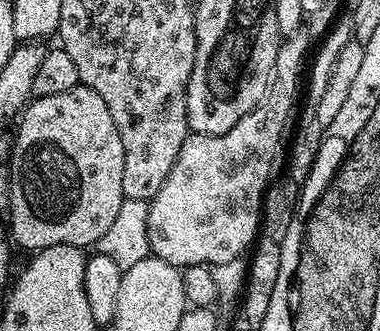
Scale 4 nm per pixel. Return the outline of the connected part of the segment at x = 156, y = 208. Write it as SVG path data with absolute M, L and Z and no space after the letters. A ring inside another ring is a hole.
M298 32L292 37L284 37L280 43L278 51L278 59L276 60L276 68L272 74L272 80L268 82L268 91L260 104L254 107L254 111L250 111L246 115L242 115L242 119L238 119L238 123L234 123L234 127L230 127L230 131L226 131L220 137L204 137L200 133L192 133L186 143L182 143L182 151L178 151L178 159L174 163L174 167L170 171L170 175L166 175L166 183L162 183L162 187L158 191L158 195L152 198L148 206L148 241L151 256L166 263L177 267L187 267L190 265L207 265L209 267L218 263L230 263L230 259L235 257L244 257L245 254L253 248L256 235L260 231L260 214L264 203L264 191L270 184L270 178L273 176L272 168L276 165L276 156L280 153L280 140L284 137L284 128L288 125L288 112L292 108L295 110L298 105L298 97L296 101L296 92L300 89L300 72L305 72L304 56L308 53L308 41L304 38L303 32Z

